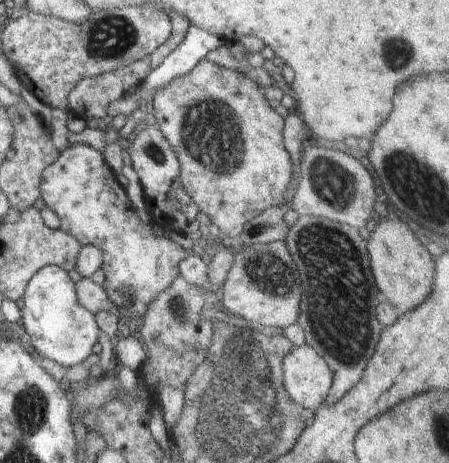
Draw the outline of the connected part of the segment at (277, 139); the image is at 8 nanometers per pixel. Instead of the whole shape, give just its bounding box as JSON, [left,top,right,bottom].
[154,59,292,240]

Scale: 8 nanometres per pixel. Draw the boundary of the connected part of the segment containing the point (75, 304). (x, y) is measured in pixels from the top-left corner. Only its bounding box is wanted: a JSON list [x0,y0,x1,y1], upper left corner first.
[20,265,98,368]

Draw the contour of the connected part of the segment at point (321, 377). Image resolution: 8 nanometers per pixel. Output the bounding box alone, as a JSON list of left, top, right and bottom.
[283,347,333,410]

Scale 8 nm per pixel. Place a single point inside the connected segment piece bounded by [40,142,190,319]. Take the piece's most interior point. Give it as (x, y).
(79, 186)

